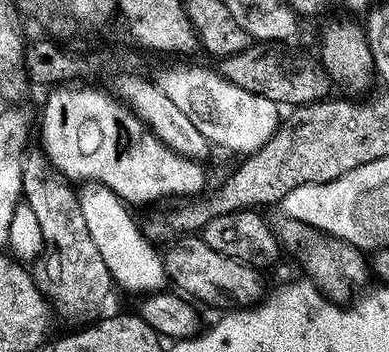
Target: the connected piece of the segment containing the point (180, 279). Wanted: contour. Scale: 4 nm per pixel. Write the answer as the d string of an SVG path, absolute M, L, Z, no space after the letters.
M184 235L175 240L165 250L163 261L167 278L179 292L185 296L208 305L222 306L226 300L236 307L250 307L257 304L265 294L262 281L255 266L240 262L237 256L212 250L201 236Z

